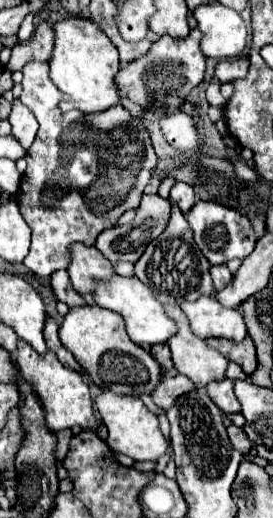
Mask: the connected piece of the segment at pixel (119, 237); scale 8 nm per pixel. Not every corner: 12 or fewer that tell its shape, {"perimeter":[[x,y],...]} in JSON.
{"perimeter":[[143,195],[129,225],[101,231],[95,247],[135,263],[163,233],[171,203]]}

